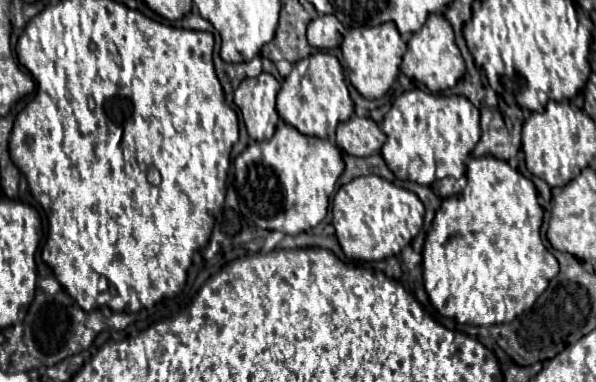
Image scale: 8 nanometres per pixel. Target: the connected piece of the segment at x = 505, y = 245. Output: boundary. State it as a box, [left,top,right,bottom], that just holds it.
[422,156,558,326]

